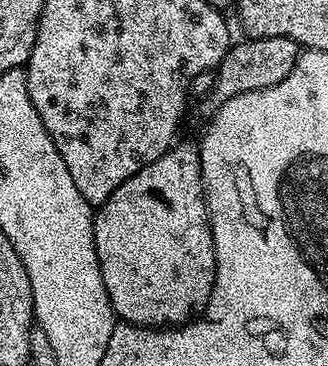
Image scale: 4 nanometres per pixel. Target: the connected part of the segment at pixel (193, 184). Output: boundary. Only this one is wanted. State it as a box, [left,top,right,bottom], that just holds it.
[94,143,216,328]

